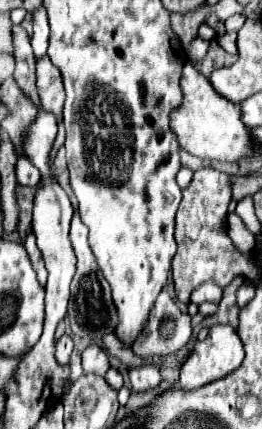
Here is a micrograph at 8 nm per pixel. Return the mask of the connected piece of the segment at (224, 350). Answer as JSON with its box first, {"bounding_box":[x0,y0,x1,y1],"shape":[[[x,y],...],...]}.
{"bounding_box":[178,325,244,391],"shape":[[[212,325],[208,337],[204,341],[196,343],[194,351],[190,353],[190,357],[182,365],[178,387],[186,389],[186,391],[198,389],[206,383],[212,383],[212,381],[222,379],[228,373],[236,371],[242,365],[242,361],[244,361],[244,347],[242,347],[242,341],[240,341],[238,333],[230,325]]]}

